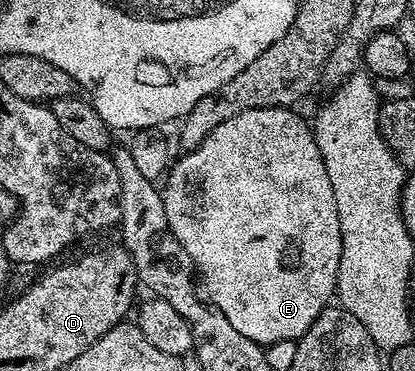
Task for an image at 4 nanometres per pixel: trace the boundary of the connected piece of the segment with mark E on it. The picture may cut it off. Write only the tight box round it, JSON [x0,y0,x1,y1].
[162,106,342,348]

